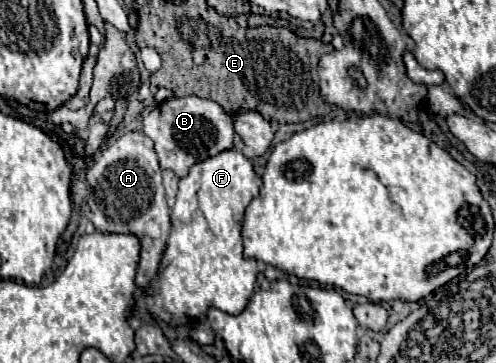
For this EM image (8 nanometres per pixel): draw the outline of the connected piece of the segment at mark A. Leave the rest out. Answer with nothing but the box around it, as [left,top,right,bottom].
[86,132,170,288]

